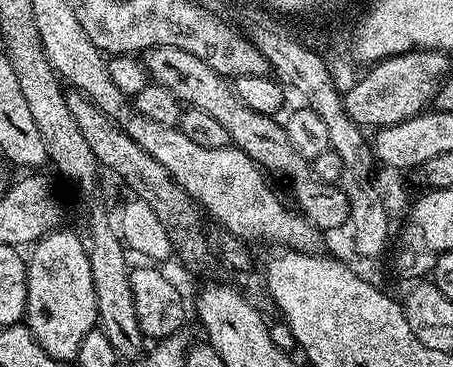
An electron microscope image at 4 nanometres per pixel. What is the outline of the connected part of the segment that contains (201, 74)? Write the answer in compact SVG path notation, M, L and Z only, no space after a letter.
M170 45L150 48L145 52L144 62L146 74L153 82L171 91L183 104L208 117L216 117L216 121L226 130L227 140L243 151L252 162L257 163L263 172L290 179L294 199L298 202L297 208L317 230L319 227L322 231L334 231L337 227L345 228L349 224L350 206L341 186L316 178L311 160L296 153L292 141L288 141L285 126L277 118L256 113L256 109L248 109L248 105L244 105L244 101L240 101L234 92L227 76L216 73L212 65L204 65L200 57L192 57L192 53L184 53L184 49Z

